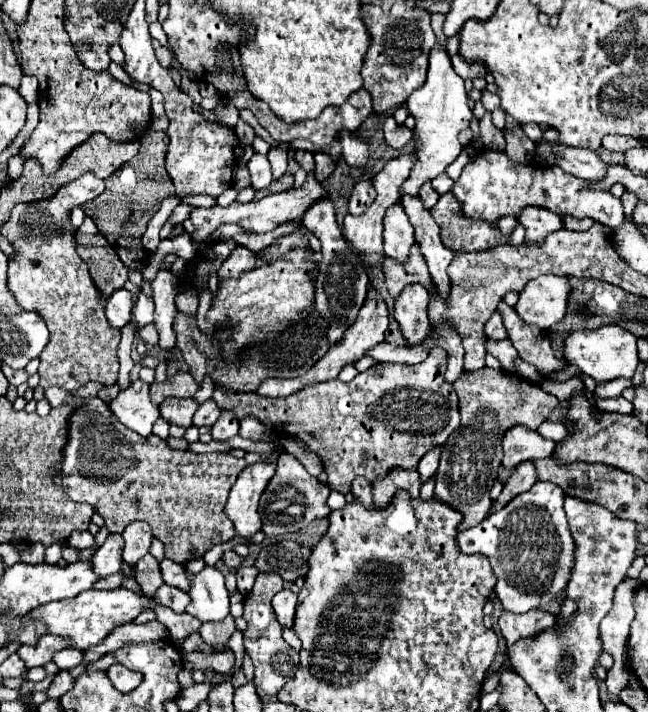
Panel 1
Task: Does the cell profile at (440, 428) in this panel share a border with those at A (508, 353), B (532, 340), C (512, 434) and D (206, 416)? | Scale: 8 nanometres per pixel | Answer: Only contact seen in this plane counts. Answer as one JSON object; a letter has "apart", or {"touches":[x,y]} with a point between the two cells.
{"A":"apart","B":"apart","C":"apart","D":{"touches":[216,404]}}

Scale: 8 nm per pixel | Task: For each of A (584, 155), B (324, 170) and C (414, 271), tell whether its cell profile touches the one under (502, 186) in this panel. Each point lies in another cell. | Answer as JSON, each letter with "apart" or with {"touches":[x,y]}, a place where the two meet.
{"A":{"touches":[570,172]},"B":"apart","C":"apart"}

